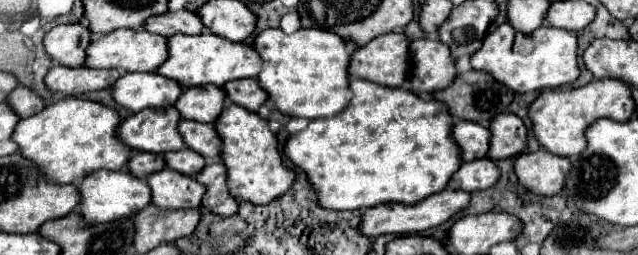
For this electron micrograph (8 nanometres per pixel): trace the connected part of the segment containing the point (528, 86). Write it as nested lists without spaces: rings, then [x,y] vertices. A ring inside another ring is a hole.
[[[508,22],[500,24],[492,34],[486,36],[482,48],[478,54],[470,58],[470,64],[474,70],[484,70],[490,72],[498,82],[504,82],[508,88],[516,92],[530,92],[530,90],[544,90],[544,88],[558,88],[572,84],[580,76],[578,68],[578,38],[576,32],[562,30],[562,28],[552,28],[552,26],[540,26],[534,34],[520,34],[516,32]]]

